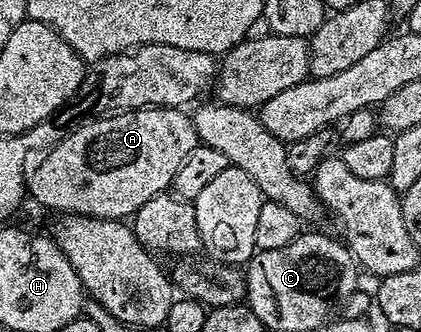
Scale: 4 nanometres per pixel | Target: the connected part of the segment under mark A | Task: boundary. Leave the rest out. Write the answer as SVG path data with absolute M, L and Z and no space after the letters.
M150 108L122 110L108 116L97 116L78 130L70 129L59 144L44 155L37 167L32 167L27 178L27 190L41 206L66 214L85 214L89 218L125 220L136 214L147 200L166 193L173 185L175 172L191 156L199 144L193 119L181 108Z

